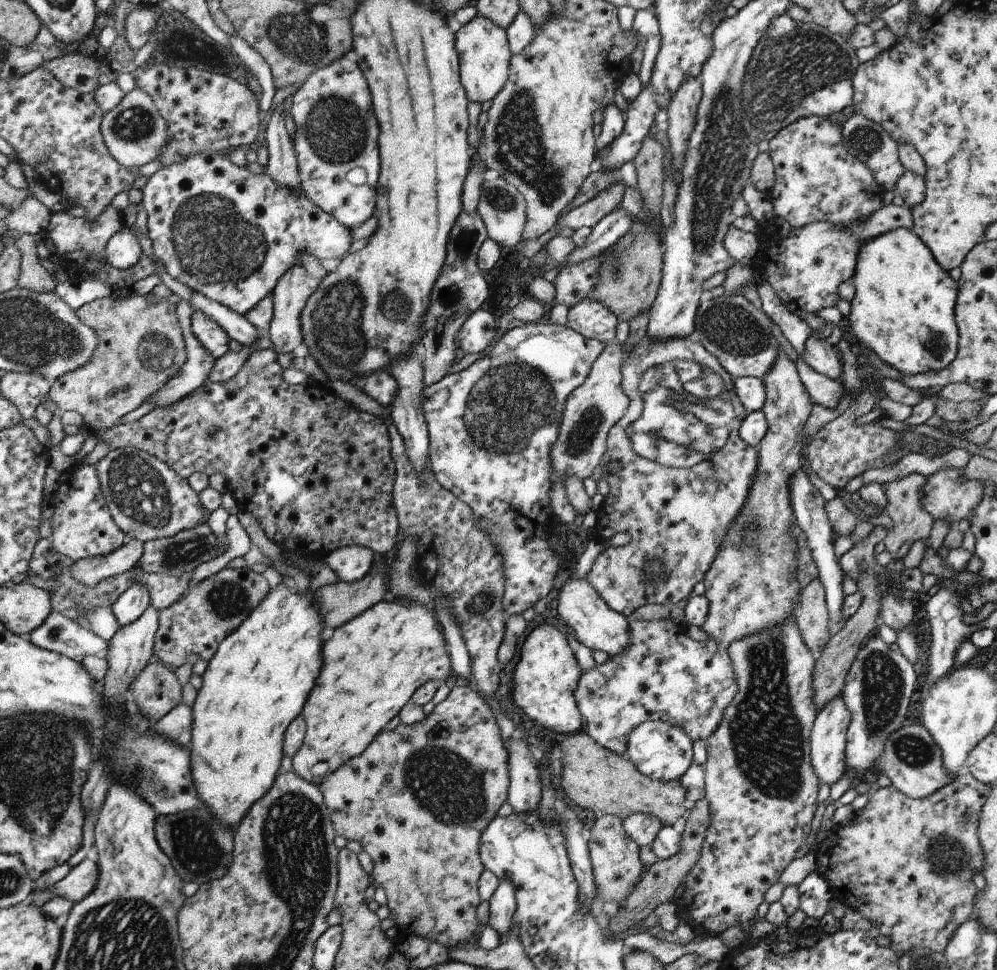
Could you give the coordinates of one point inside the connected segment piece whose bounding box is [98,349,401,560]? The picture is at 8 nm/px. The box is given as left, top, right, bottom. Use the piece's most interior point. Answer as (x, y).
(318, 474)

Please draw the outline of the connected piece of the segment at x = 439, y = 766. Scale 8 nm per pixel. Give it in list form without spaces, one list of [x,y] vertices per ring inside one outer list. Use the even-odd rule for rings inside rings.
[[[470,685],[452,688],[446,700],[440,702],[424,720],[420,720],[418,724],[412,724],[412,726],[400,723],[394,730],[382,731],[360,756],[350,758],[345,765],[340,766],[326,779],[323,779],[320,788],[324,792],[330,820],[334,822],[334,830],[337,831],[338,836],[344,837],[348,841],[359,842],[364,848],[363,850],[373,860],[373,870],[370,876],[388,896],[387,906],[390,909],[392,920],[396,922],[395,926],[406,928],[408,932],[420,936],[420,938],[434,940],[448,949],[475,948],[482,932],[478,918],[476,918],[476,911],[481,903],[478,881],[485,870],[479,854],[480,836],[490,825],[490,822],[493,822],[494,818],[498,816],[499,809],[507,801],[509,790],[509,753],[502,744],[498,722],[496,722],[496,718],[494,718],[483,695]]]

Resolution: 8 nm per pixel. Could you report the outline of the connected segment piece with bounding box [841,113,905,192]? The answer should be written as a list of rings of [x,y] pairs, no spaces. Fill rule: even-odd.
[[[857,113],[848,117],[847,120],[841,123],[841,126],[844,148],[850,152],[850,155],[854,155],[857,160],[864,162],[868,166],[874,180],[882,186],[885,192],[893,190],[896,187],[898,178],[902,176],[905,169],[900,163],[898,145],[892,139],[892,136],[880,124],[875,124]]]

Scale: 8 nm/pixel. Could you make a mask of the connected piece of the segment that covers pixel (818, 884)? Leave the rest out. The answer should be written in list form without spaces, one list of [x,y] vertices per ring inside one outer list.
[[[818,872],[811,873],[809,876],[806,876],[806,878],[804,878],[802,883],[798,886],[800,892],[799,909],[802,910],[808,917],[824,917],[829,910],[829,901],[833,898],[832,889],[825,876],[821,876]]]

